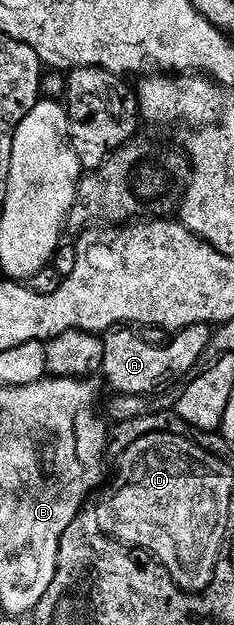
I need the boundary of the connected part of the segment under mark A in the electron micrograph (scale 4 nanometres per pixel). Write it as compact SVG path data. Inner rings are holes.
M194 324L188 328L176 331L168 344L158 348L138 336L138 331L127 326L116 326L109 329L103 336L105 346L105 362L101 373L102 379L112 388L112 393L118 395L141 395L150 397L179 380L190 377L196 371L197 358L209 346L212 329L206 324Z

